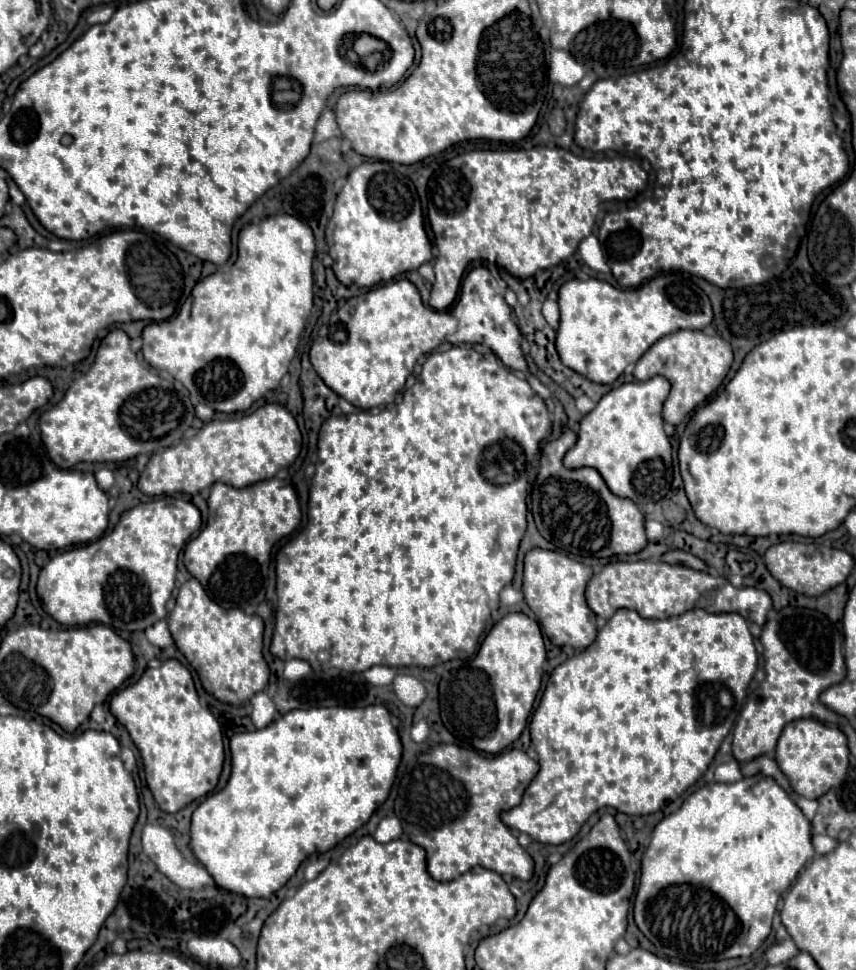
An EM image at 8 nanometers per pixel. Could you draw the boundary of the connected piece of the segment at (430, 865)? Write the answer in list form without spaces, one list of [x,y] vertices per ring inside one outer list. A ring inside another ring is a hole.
[[[437,745],[431,753],[417,757],[415,765],[399,779],[395,815],[403,825],[403,835],[427,851],[427,871],[435,881],[451,881],[461,873],[483,867],[499,875],[511,875],[521,881],[533,877],[535,863],[531,855],[517,843],[513,831],[501,821],[501,813],[521,803],[525,789],[539,773],[539,763],[527,757],[525,751],[511,749],[501,755],[485,755],[475,749],[463,749],[457,745]]]

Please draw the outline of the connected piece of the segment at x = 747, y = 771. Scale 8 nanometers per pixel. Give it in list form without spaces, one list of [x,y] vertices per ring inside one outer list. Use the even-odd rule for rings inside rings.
[[[767,755],[753,759],[753,763],[743,763],[743,765],[741,765],[741,771],[743,771],[745,777],[753,777],[753,775],[759,775],[759,773],[761,773],[761,775],[771,775],[787,793],[793,793],[787,777],[785,777],[783,771],[777,767],[775,759],[767,757]]]

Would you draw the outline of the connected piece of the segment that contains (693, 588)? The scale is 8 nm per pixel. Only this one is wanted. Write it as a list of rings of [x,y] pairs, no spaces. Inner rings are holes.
[[[615,561],[603,567],[601,573],[595,573],[585,591],[587,605],[595,615],[609,619],[617,609],[635,609],[641,617],[667,619],[681,615],[689,609],[701,605],[709,613],[739,613],[747,621],[765,625],[767,613],[773,607],[771,597],[755,587],[733,587],[725,577],[713,577],[683,565],[653,563],[653,561]]]

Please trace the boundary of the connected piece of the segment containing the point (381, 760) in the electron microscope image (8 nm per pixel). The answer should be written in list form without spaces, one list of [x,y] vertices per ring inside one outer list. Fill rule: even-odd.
[[[369,705],[369,707],[313,707],[310,709],[293,709],[289,713],[285,713],[283,717],[275,719],[271,725],[267,725],[265,729],[257,729],[257,731],[249,731],[249,733],[237,733],[231,737],[231,759],[233,759],[233,771],[229,777],[229,783],[225,785],[223,791],[217,791],[213,795],[209,795],[193,813],[191,819],[191,851],[193,855],[201,861],[201,865],[213,875],[213,879],[217,879],[217,885],[245,895],[245,897],[271,897],[275,891],[279,891],[299,869],[299,865],[317,853],[327,853],[329,849],[333,849],[339,841],[343,841],[347,835],[351,835],[353,831],[357,831],[359,827],[363,827],[369,817],[375,813],[375,809],[379,805],[385,803],[385,799],[389,797],[389,791],[393,787],[395,781],[395,773],[397,767],[401,763],[401,753],[403,753],[403,745],[401,739],[397,735],[397,729],[391,725],[391,715],[383,705]]]

